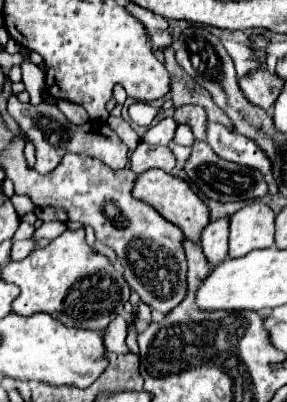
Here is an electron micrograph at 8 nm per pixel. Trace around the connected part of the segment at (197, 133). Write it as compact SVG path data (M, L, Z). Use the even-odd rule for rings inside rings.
M191 104L177 106L173 118L177 120L177 124L189 124L191 130L193 130L195 140L205 140L207 116L205 116L205 110L201 106L191 106Z

